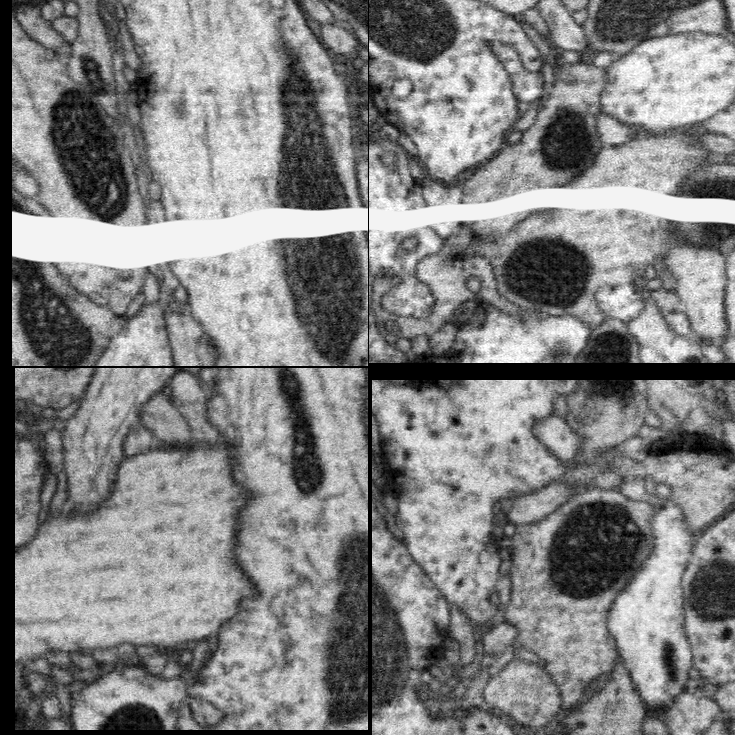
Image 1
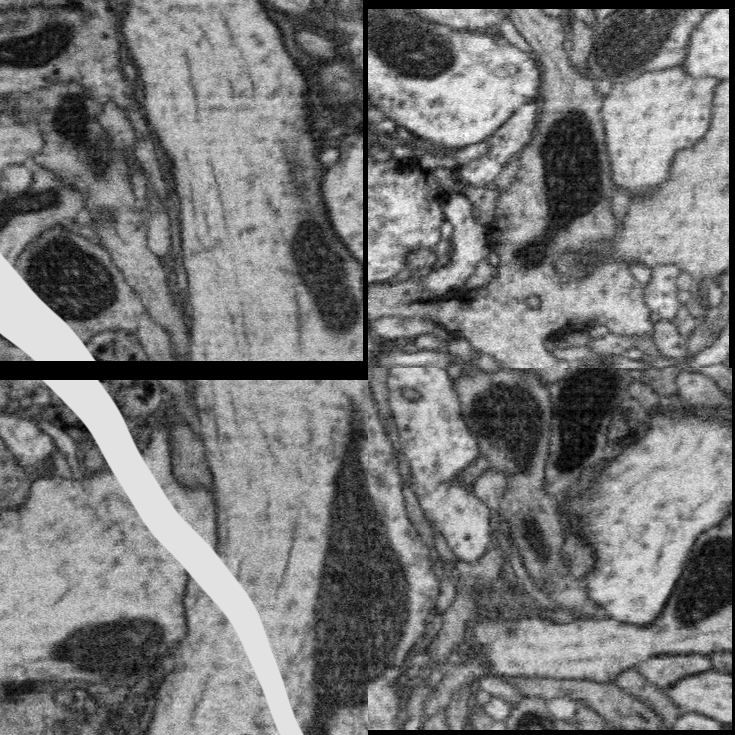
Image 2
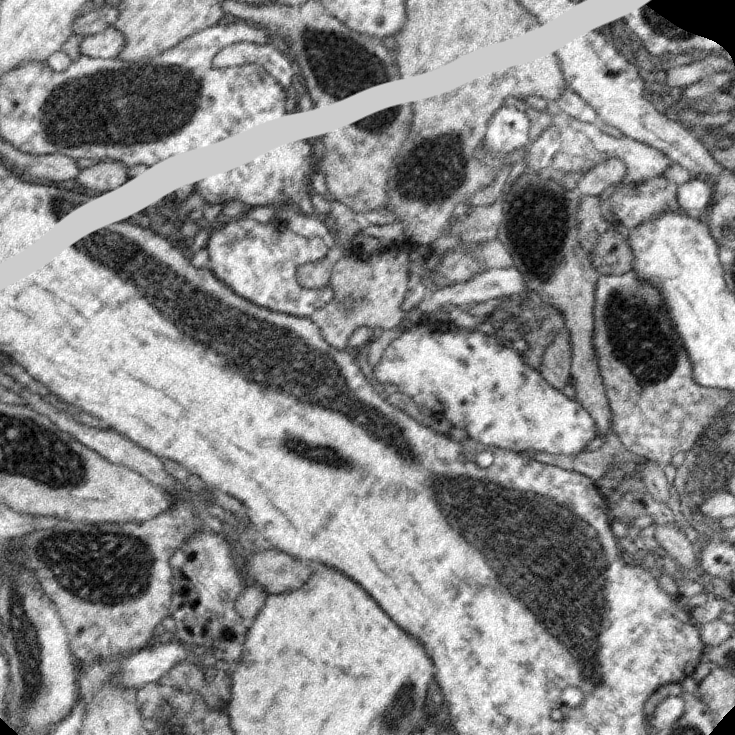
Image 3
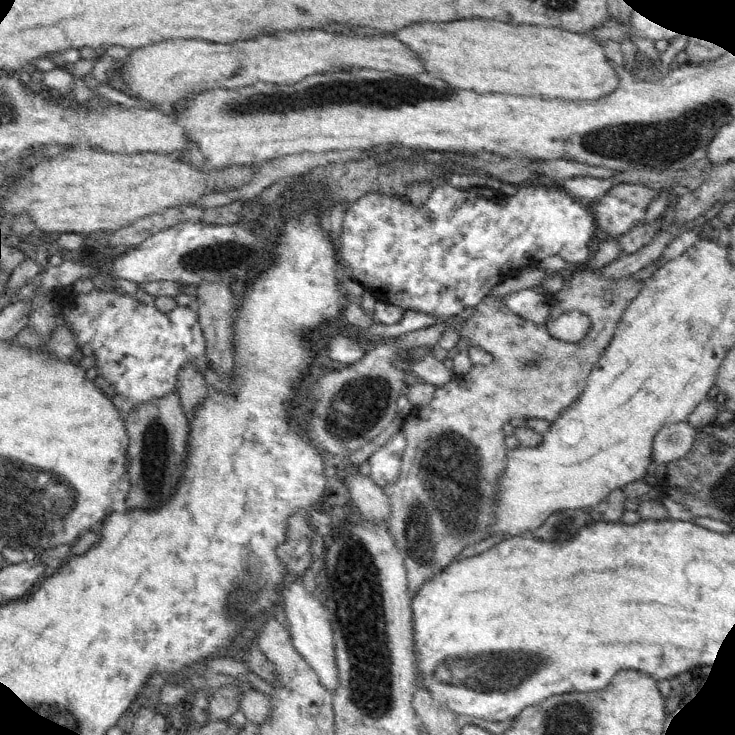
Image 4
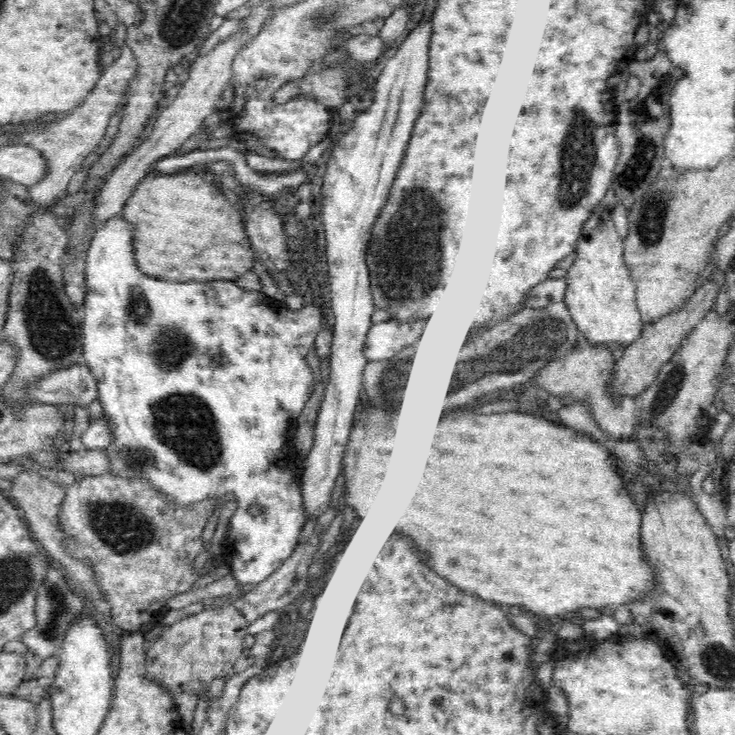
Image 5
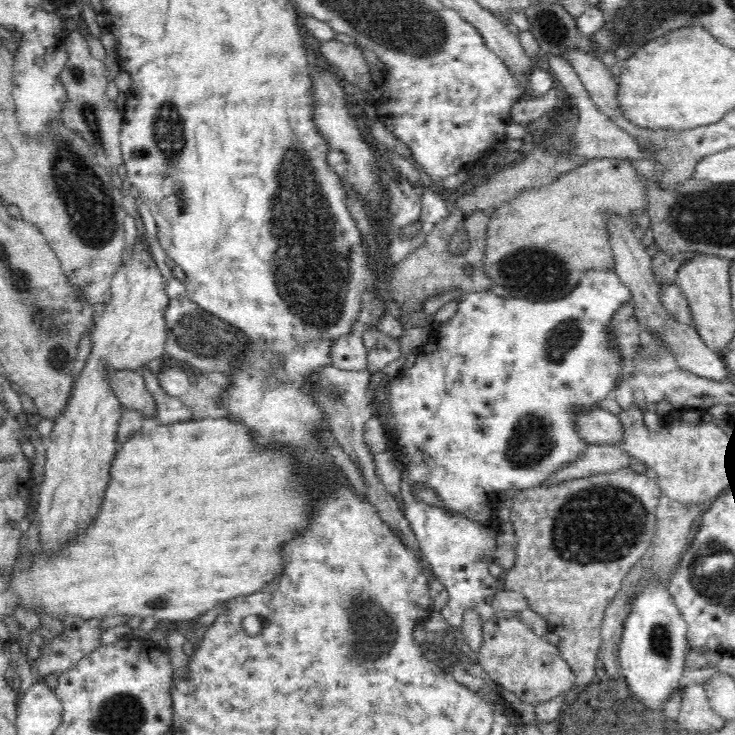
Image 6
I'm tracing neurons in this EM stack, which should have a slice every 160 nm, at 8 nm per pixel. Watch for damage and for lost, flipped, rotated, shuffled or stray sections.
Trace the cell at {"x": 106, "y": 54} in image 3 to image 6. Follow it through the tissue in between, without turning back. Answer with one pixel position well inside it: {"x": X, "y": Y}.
{"x": 507, "y": 46}

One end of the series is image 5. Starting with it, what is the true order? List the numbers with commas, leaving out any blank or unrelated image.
5, 6, 1, 3, 2, 4

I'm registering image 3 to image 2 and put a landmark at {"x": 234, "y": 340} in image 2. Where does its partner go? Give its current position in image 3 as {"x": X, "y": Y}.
{"x": 267, "y": 472}

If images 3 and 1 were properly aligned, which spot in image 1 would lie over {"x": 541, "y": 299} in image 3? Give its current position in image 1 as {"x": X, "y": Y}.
{"x": 544, "y": 462}

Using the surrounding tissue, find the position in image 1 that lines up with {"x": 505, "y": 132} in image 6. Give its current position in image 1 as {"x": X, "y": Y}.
{"x": 506, "y": 118}

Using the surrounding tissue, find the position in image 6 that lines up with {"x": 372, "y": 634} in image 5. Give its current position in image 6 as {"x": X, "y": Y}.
{"x": 374, "y": 630}

